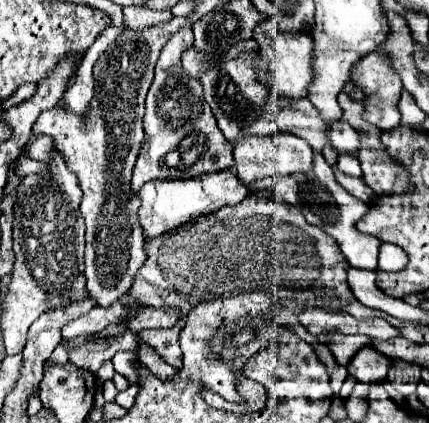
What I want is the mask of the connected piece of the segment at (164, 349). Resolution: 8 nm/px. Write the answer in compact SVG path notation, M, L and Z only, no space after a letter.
M182 318L176 326L172 328L162 328L162 330L144 330L142 338L148 342L152 348L158 350L158 354L174 368L182 368L182 348L178 344L178 332L182 330Z

